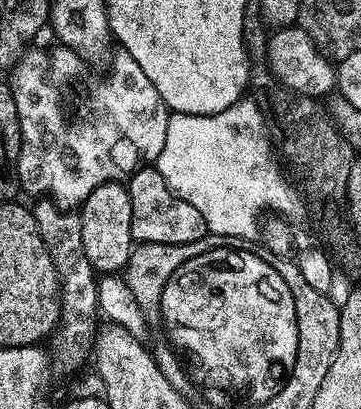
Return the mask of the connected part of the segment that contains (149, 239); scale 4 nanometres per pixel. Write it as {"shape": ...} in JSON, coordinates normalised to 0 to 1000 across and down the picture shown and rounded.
{"shape":[[[435,406],[391,408],[355,440],[355,465],[366,491],[366,579],[374,597],[452,594],[454,599],[510,599],[573,582],[571,543],[535,501],[521,501],[443,433]]]}

